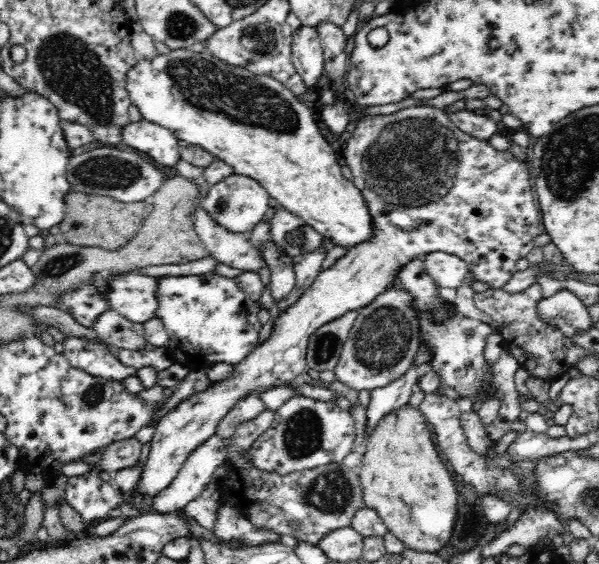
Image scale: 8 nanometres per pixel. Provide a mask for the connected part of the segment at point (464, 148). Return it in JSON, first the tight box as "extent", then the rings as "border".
{"extent":[132,105,545,503],"border":[[[417,105],[387,115],[366,115],[358,122],[346,144],[341,149],[342,156],[352,170],[352,183],[366,201],[374,232],[367,241],[355,244],[332,266],[321,271],[296,303],[284,312],[278,312],[270,337],[256,344],[242,362],[234,364],[234,372],[226,380],[213,382],[204,392],[192,394],[158,420],[148,458],[132,492],[137,499],[147,503],[170,486],[192,450],[216,434],[219,422],[237,400],[289,384],[306,373],[309,336],[320,326],[348,311],[357,311],[374,302],[390,288],[402,266],[410,260],[422,259],[432,251],[454,254],[468,263],[468,272],[476,281],[487,283],[491,289],[501,289],[516,272],[516,262],[535,247],[532,240],[545,234],[541,209],[538,202],[534,202],[528,162],[518,161],[510,151],[500,152],[488,142],[466,134],[446,116],[442,108]]]}

